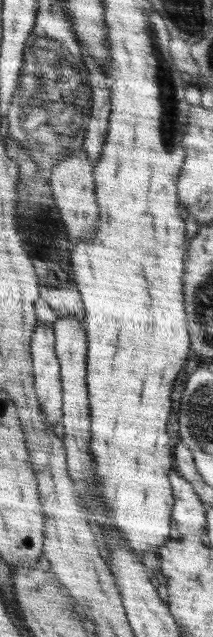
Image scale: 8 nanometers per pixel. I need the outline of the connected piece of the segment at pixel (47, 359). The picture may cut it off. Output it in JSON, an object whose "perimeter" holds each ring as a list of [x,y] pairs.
{"perimeter":[[[41,323],[36,327],[32,340],[36,394],[49,422],[57,425],[61,420],[61,376],[60,360],[55,356],[55,326]]]}

